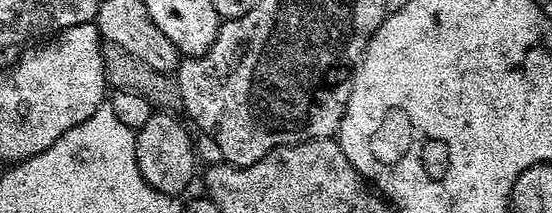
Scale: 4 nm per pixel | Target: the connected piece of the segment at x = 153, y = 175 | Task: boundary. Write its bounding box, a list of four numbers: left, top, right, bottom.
[135,110,199,197]

